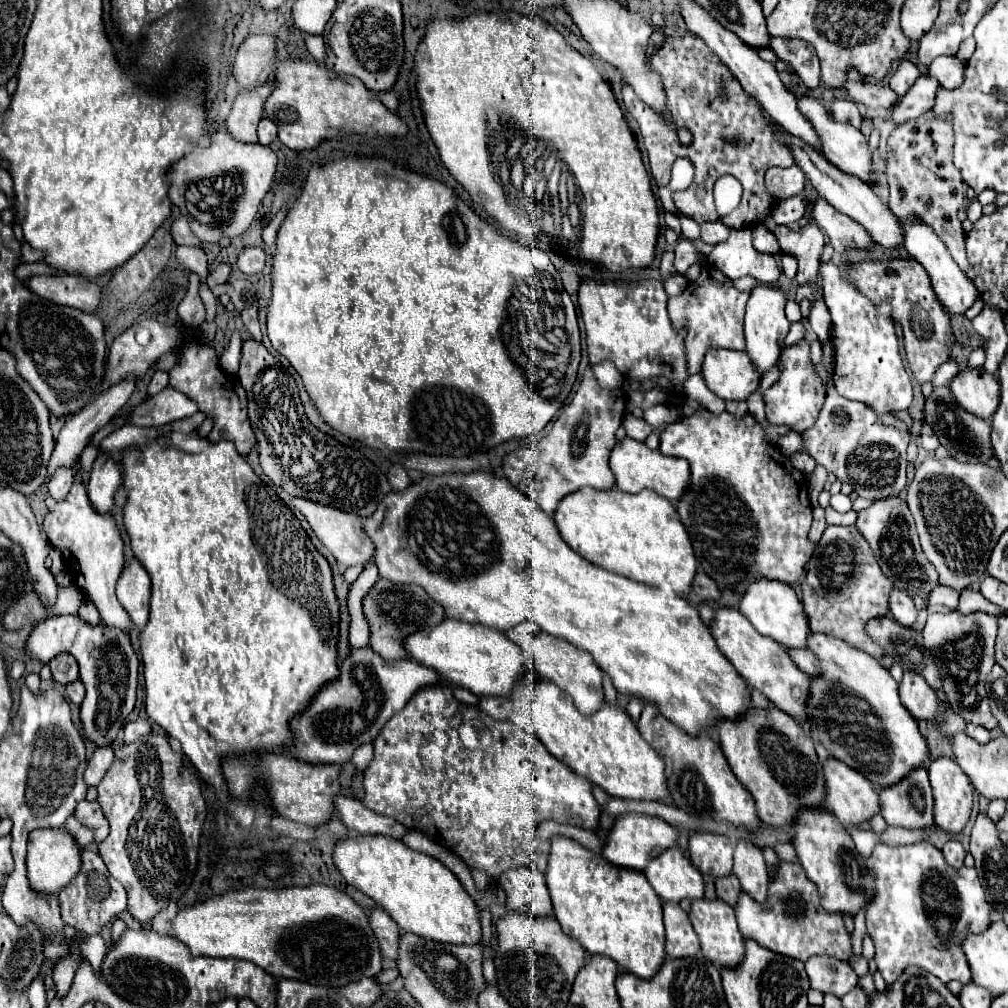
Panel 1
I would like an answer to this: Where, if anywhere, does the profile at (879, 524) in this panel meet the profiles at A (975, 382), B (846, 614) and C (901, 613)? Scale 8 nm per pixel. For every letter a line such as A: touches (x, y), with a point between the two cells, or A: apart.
A: apart
B: touches (874, 556)
C: touches (900, 590)

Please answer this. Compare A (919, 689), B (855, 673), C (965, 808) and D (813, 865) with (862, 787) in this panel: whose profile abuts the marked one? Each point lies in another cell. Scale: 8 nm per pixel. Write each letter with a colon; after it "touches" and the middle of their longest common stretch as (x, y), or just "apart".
A: apart
B: touches (855, 770)
C: apart
D: touches (836, 817)

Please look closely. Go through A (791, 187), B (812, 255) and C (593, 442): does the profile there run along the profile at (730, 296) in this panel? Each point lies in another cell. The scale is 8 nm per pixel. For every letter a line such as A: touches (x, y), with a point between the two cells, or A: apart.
A: apart
B: apart
C: apart

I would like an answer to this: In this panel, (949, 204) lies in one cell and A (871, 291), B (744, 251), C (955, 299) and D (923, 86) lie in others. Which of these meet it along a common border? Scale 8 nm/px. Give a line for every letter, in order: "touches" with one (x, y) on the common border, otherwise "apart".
A: apart
B: apart
C: touches (938, 238)
D: touches (909, 119)

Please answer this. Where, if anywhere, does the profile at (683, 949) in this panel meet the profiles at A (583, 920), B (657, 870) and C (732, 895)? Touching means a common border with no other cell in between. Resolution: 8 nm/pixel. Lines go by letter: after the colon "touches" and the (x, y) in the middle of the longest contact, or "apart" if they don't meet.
A: touches (664, 929)
B: touches (671, 901)
C: apart

